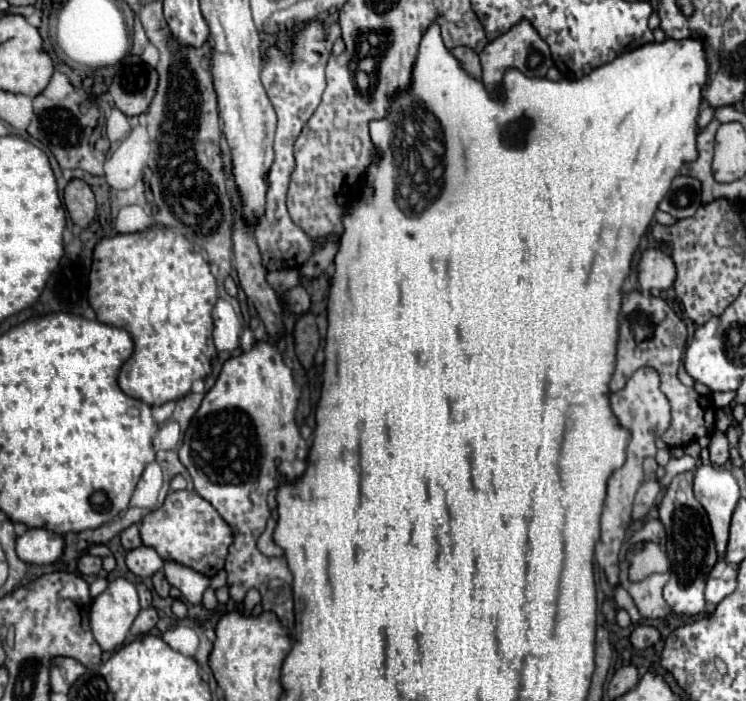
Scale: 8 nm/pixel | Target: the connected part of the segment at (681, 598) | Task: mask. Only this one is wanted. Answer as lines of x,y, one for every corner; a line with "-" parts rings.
678,474
664,492
664,498
658,506
658,520
664,524
668,540
666,552
670,560
670,580
664,586
664,600
668,606
682,616
696,616
704,612
704,584
706,576
714,568
718,556
714,548
714,538
704,508
692,494
692,474

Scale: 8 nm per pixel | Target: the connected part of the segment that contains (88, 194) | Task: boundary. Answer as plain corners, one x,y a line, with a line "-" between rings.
70,180
64,188
64,206
78,226
88,226
96,214
96,200
90,186
84,180

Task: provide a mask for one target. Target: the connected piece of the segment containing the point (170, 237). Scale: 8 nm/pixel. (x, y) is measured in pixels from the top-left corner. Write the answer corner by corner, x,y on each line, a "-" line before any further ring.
150,226
134,234
116,234
102,238
92,254
88,302
102,324
124,328
134,340
134,354
124,362
118,374
118,386
132,398
150,406
162,406
186,396
194,380
204,380
212,370
216,348
212,344
212,308
218,300
216,278
208,262
192,244
166,226

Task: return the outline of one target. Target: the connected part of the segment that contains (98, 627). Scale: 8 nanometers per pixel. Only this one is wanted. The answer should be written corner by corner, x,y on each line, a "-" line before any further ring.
116,578
108,588
94,598
90,610
90,628
102,650
118,648
140,612
136,586
126,578

